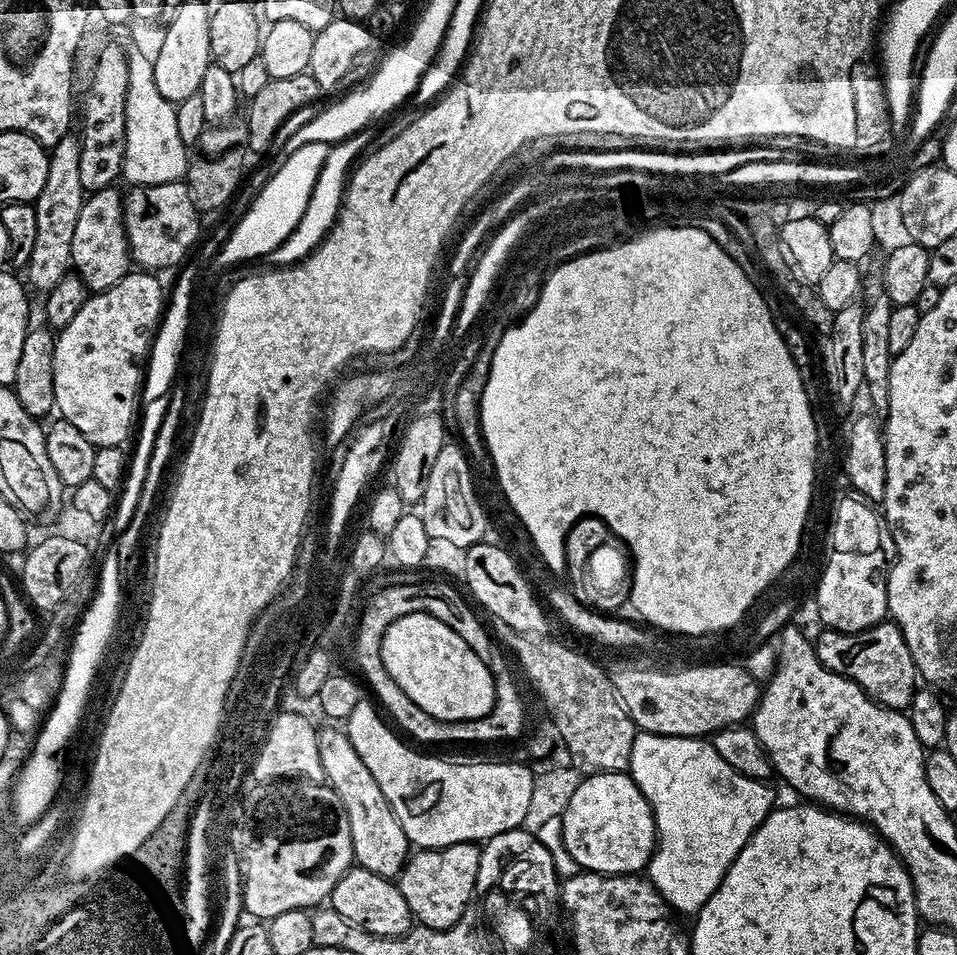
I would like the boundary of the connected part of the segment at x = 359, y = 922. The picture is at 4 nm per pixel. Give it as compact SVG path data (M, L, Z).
M359 866L349 868L342 878L338 878L330 906L338 910L348 924L375 936L404 936L414 924L410 906L406 906L406 898L402 898L399 887L389 877L379 876Z

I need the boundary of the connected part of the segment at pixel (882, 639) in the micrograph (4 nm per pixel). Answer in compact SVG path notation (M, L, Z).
M885 618L861 632L840 632L837 628L824 628L814 636L814 647L822 666L826 666L834 674L842 674L853 680L875 704L882 704L885 708L907 710L918 691L918 673L914 658L910 654L910 646L906 646L902 630L892 623L891 619Z

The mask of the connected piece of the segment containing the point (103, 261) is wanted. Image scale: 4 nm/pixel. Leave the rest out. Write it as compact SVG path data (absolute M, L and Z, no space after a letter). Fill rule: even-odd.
M113 186L91 193L78 214L78 226L74 226L71 267L75 275L83 278L92 294L105 292L130 271L128 235L124 229L124 196L118 189Z

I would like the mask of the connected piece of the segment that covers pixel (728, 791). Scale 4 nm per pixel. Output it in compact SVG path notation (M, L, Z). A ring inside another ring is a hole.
M637 731L628 772L651 806L656 823L656 848L648 860L647 879L658 889L660 897L669 908L677 913L695 914L707 902L710 894L718 890L726 870L730 870L742 846L746 846L754 830L772 811L774 801L771 790L767 788L769 785L763 780L738 774L738 770L729 766L707 739L695 736L659 736L653 732Z

